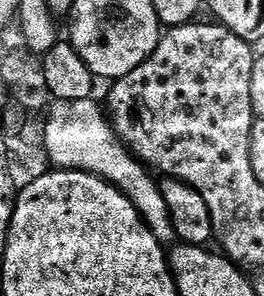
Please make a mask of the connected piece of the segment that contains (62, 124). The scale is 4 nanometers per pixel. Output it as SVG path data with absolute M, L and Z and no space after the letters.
M93 98L86 100L55 100L46 119L45 147L53 168L90 172L118 186L150 227L151 234L163 245L177 240L176 228L161 195L160 185L147 166L128 149L116 134L107 114L102 113Z

